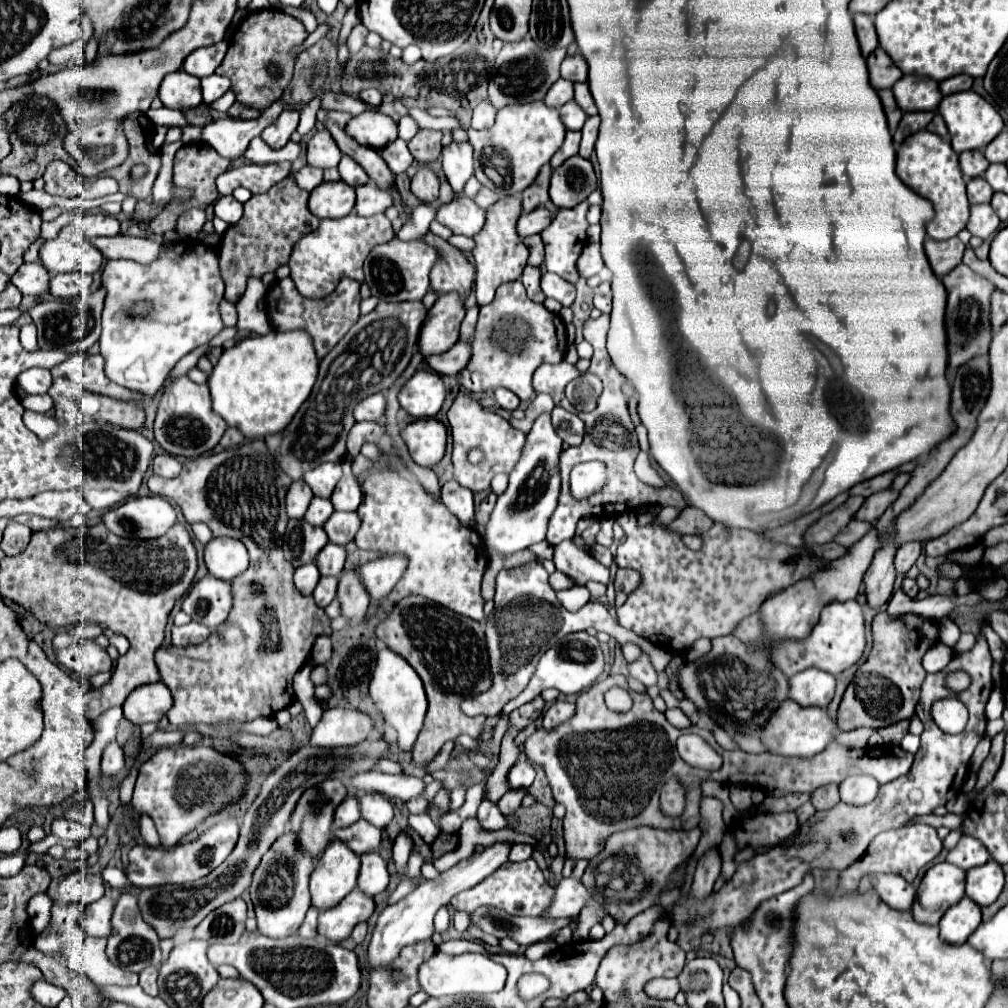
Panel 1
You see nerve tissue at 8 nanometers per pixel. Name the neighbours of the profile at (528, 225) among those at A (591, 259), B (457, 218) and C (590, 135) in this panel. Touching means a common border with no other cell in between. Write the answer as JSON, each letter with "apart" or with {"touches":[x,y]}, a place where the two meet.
{"A":"apart","B":"apart","C":"apart"}

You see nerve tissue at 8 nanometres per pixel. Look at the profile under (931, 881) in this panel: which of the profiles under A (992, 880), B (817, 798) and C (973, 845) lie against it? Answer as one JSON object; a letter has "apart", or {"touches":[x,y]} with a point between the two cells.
{"A":{"touches":[965,883]},"B":"apart","C":{"touches":[956,865]}}

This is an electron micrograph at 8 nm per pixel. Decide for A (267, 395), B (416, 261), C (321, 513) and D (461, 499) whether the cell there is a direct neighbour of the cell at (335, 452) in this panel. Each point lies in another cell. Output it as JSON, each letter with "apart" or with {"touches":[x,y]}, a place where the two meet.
{"A":{"touches":[300,405]},"B":{"touches":[399,301]},"C":"apart","D":"apart"}

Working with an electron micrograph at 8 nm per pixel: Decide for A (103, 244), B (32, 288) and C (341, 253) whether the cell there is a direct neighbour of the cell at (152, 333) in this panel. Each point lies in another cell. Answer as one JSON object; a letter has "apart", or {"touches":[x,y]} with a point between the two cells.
{"A":{"touches":[135,260]},"B":"apart","C":"apart"}

